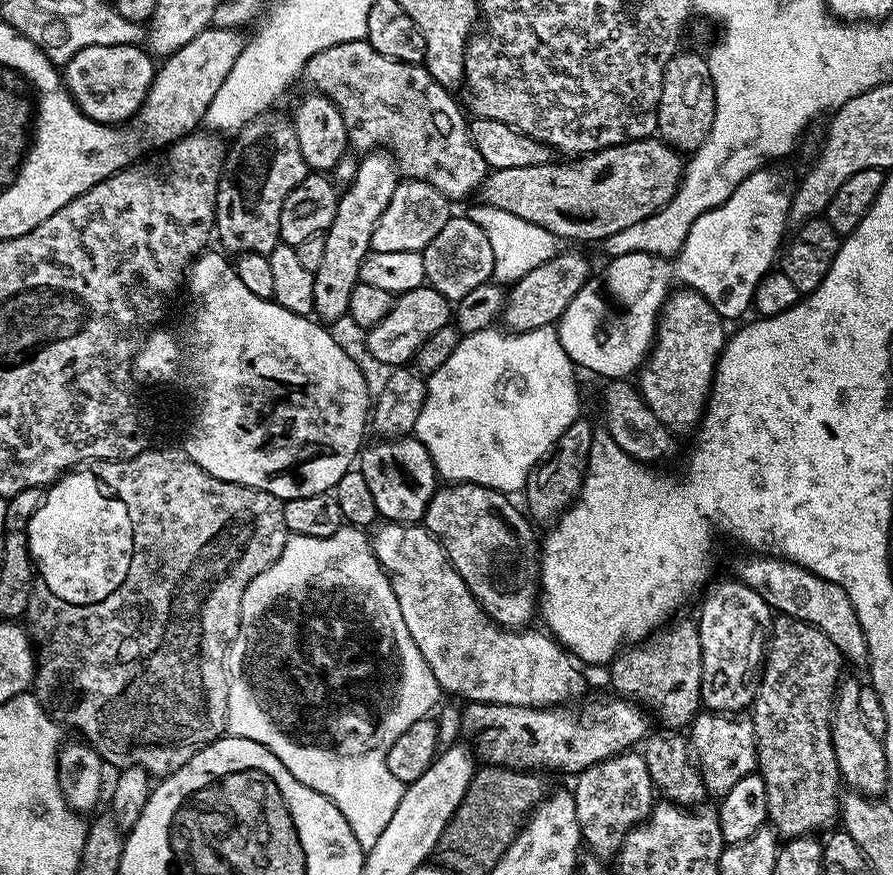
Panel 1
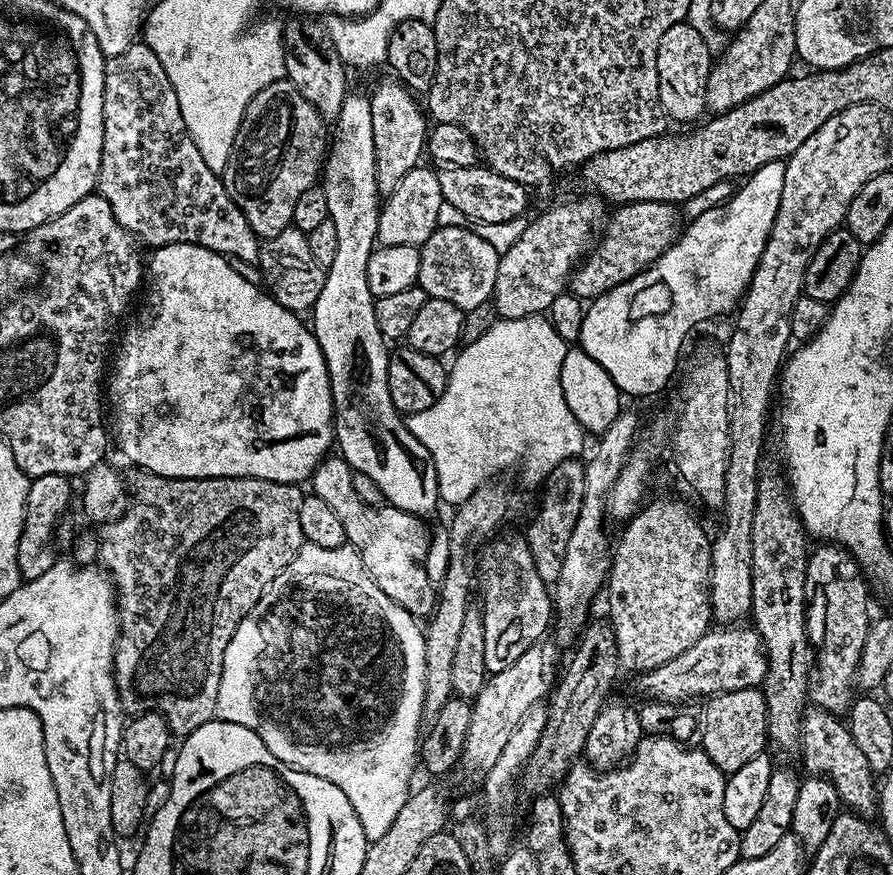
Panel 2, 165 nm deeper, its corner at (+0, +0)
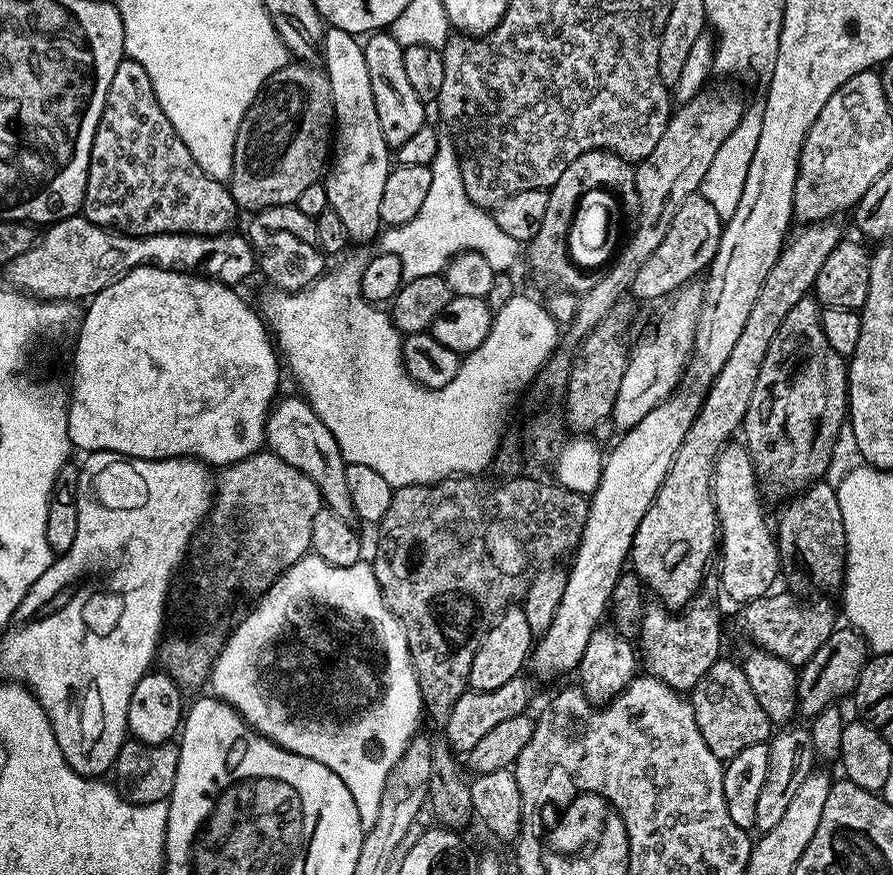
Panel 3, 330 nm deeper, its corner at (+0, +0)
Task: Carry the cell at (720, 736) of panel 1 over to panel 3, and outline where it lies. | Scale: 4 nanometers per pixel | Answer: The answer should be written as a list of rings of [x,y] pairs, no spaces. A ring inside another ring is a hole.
[[[721,658],[714,662],[690,691],[690,703],[706,746],[710,746],[712,753],[722,762],[733,760],[746,750],[746,746],[763,744],[773,735],[774,725],[766,710],[762,710],[758,698],[754,698],[754,690],[750,690],[750,682],[746,682],[743,667],[737,661],[735,664]]]

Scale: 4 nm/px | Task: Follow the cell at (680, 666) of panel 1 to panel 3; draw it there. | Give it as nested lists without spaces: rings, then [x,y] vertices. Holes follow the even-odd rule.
[[[817,222],[797,229],[789,235],[778,262],[774,262],[774,270],[766,274],[766,282],[762,282],[762,290],[758,290],[754,307],[746,317],[746,326],[742,326],[742,335],[738,342],[734,342],[734,350],[730,350],[726,366],[722,366],[705,392],[704,401],[686,438],[682,438],[682,446],[678,446],[678,454],[662,486],[634,534],[631,571],[669,610],[681,610],[691,602],[709,571],[708,559],[711,556],[713,559],[718,548],[716,507],[712,497],[713,463],[720,455],[720,449],[735,437],[732,436],[735,432],[737,435],[743,425],[744,415],[750,406],[750,394],[754,394],[754,386],[758,382],[758,370],[762,370],[762,358],[766,358],[766,350],[770,350],[770,342],[774,342],[774,334],[778,326],[782,326],[782,318],[790,314],[794,302],[813,291],[822,262],[830,258],[830,250],[834,250],[842,239],[836,222]]]

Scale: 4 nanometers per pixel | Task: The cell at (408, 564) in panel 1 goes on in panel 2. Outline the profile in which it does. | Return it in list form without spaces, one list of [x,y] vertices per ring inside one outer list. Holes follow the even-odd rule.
[[[329,454],[312,471],[311,491],[327,502],[346,529],[348,544],[362,558],[364,569],[374,578],[378,590],[417,618],[431,617],[438,599],[438,588],[423,564],[428,560],[428,528],[423,519],[391,506],[364,504],[354,490],[353,470],[344,457]]]

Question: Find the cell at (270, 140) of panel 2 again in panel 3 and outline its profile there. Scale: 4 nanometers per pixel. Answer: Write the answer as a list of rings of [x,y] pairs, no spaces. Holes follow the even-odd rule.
[[[289,62],[283,72],[276,72],[261,88],[259,94],[256,95],[255,102],[248,107],[246,114],[240,123],[238,130],[238,138],[234,142],[234,166],[232,167],[232,178],[230,181],[230,191],[237,209],[248,211],[248,214],[261,212],[263,208],[270,206],[282,206],[283,204],[295,204],[298,194],[302,194],[302,190],[307,190],[310,186],[314,186],[325,175],[326,165],[330,160],[330,141],[334,136],[334,117],[332,115],[332,91],[330,90],[330,82],[323,71],[314,69],[304,62]]]

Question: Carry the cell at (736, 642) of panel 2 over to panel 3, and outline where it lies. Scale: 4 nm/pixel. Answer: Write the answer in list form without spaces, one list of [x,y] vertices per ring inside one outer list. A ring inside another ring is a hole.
[[[783,590],[773,591],[766,596],[759,596],[756,600],[749,600],[747,604],[739,609],[740,624],[744,627],[744,632],[753,640],[757,649],[774,654],[778,658],[782,658],[788,664],[793,666],[802,666],[812,657],[818,650],[818,646],[822,646],[822,642],[826,642],[826,638],[830,638],[830,634],[835,632],[838,627],[838,608],[831,604],[831,599],[820,598],[817,604],[803,604],[799,595],[793,594],[791,591]]]

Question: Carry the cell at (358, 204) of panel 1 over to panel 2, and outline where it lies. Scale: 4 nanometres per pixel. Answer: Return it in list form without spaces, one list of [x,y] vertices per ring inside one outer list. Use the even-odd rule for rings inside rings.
[[[395,78],[382,81],[370,92],[370,99],[370,119],[374,122],[375,180],[381,197],[386,198],[397,189],[398,182],[405,174],[419,165],[419,158],[423,157],[426,148],[430,124],[421,101],[419,104],[416,101],[419,99],[408,85],[401,84]]]

